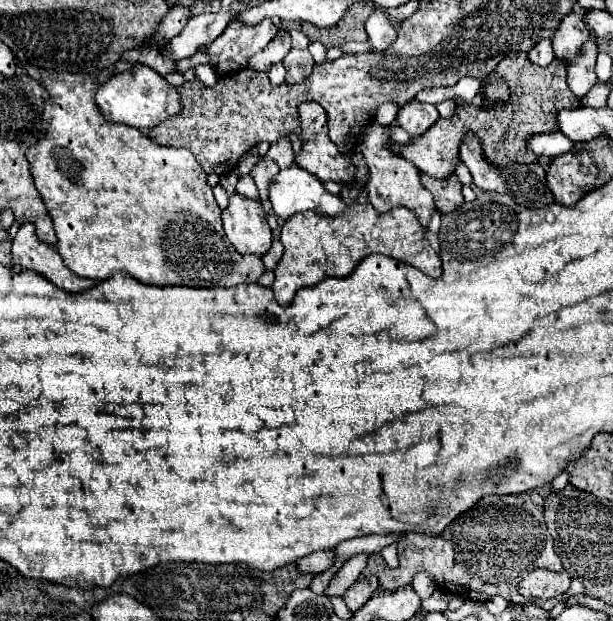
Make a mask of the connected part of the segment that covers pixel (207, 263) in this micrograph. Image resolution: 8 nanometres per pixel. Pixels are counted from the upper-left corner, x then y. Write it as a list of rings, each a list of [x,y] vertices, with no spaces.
[[[42,73],[42,85],[50,99],[42,113],[44,139],[26,153],[38,193],[54,221],[58,253],[66,267],[80,277],[104,281],[118,271],[146,285],[182,287],[234,287],[254,283],[264,273],[258,255],[238,255],[222,231],[220,207],[214,199],[206,173],[186,149],[162,147],[142,131],[110,123],[94,103],[98,81],[90,75]]]

